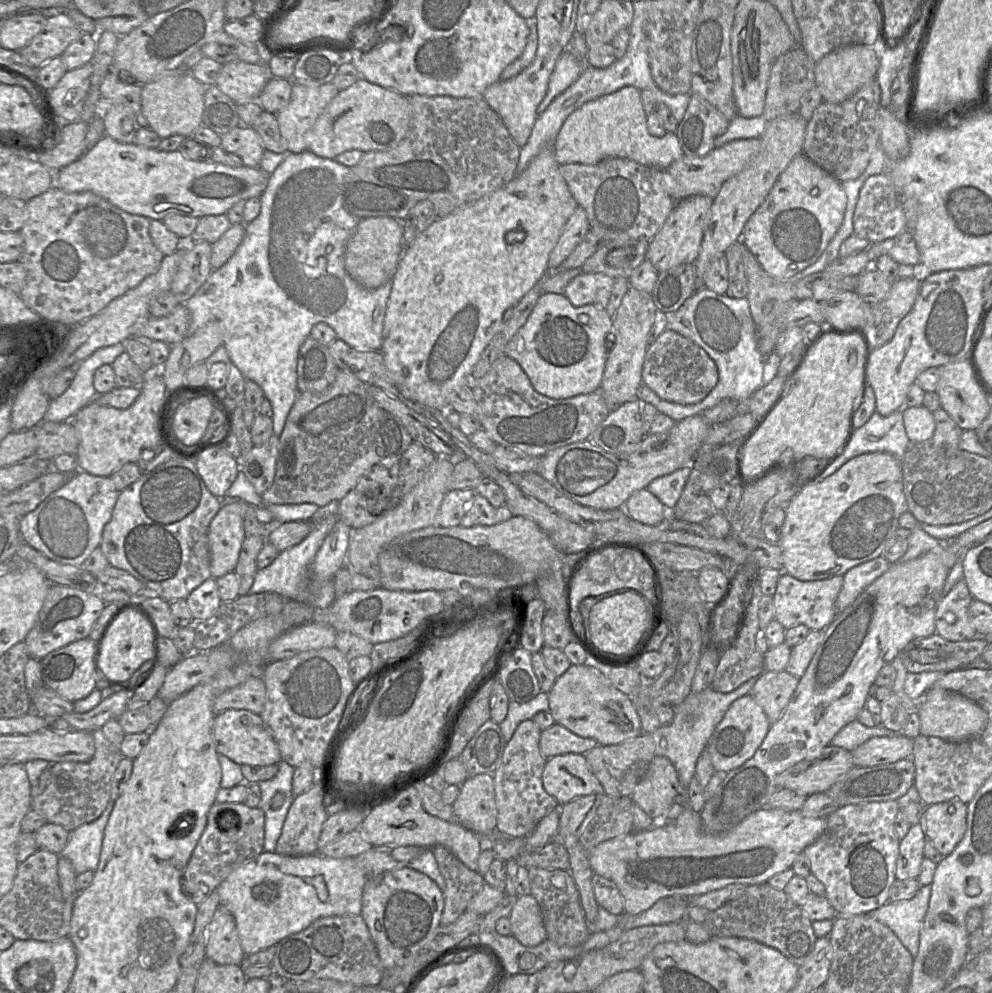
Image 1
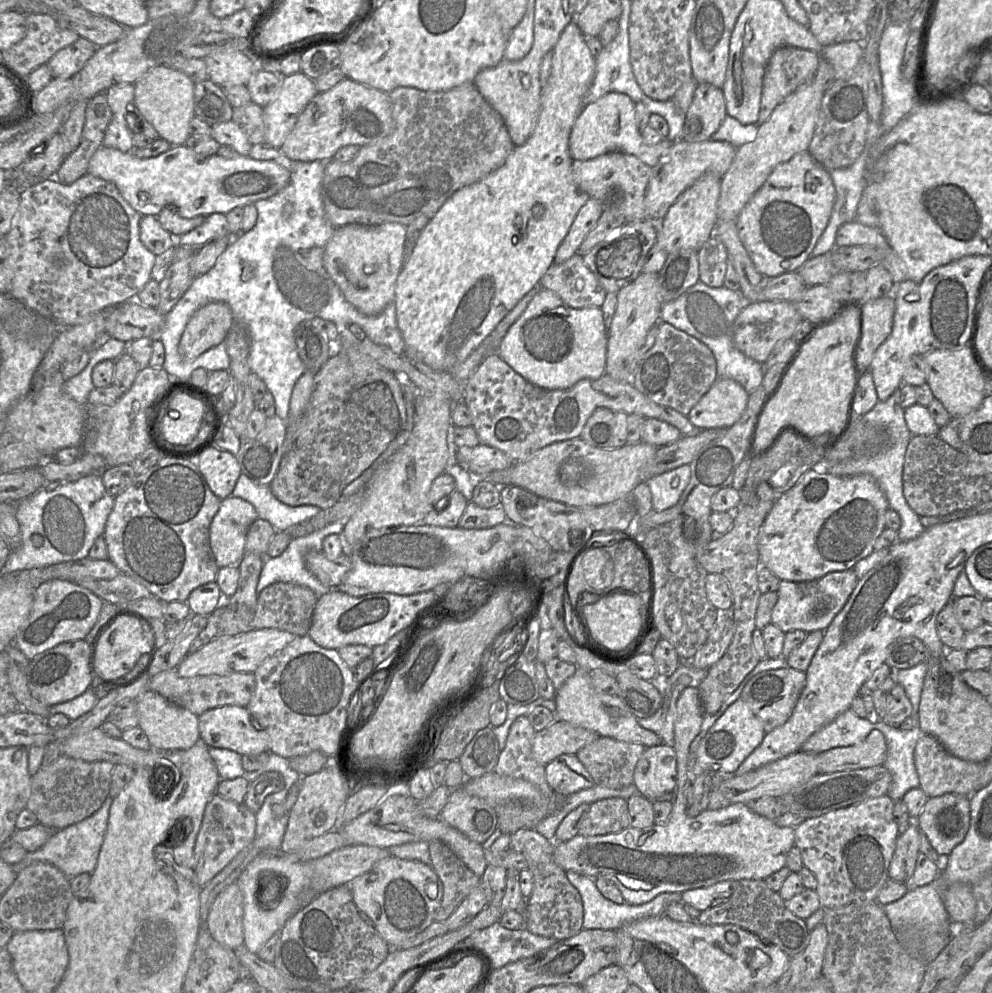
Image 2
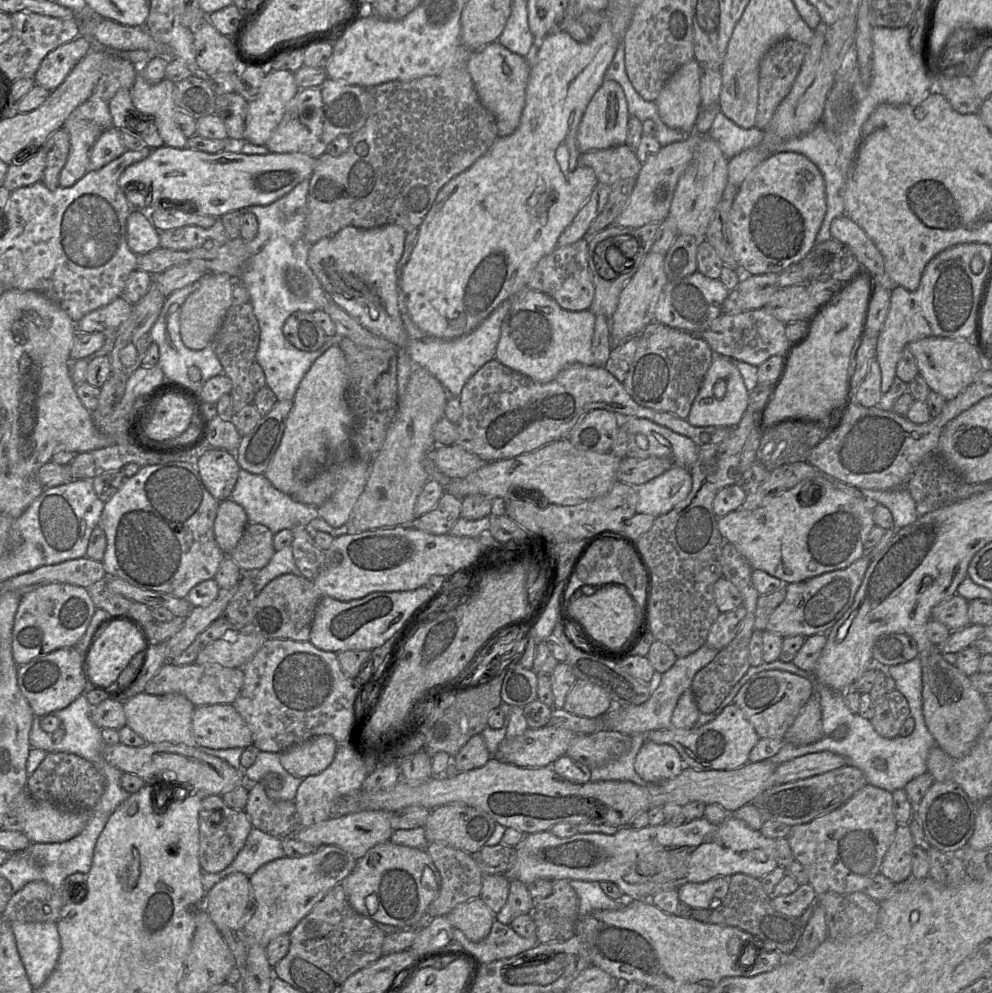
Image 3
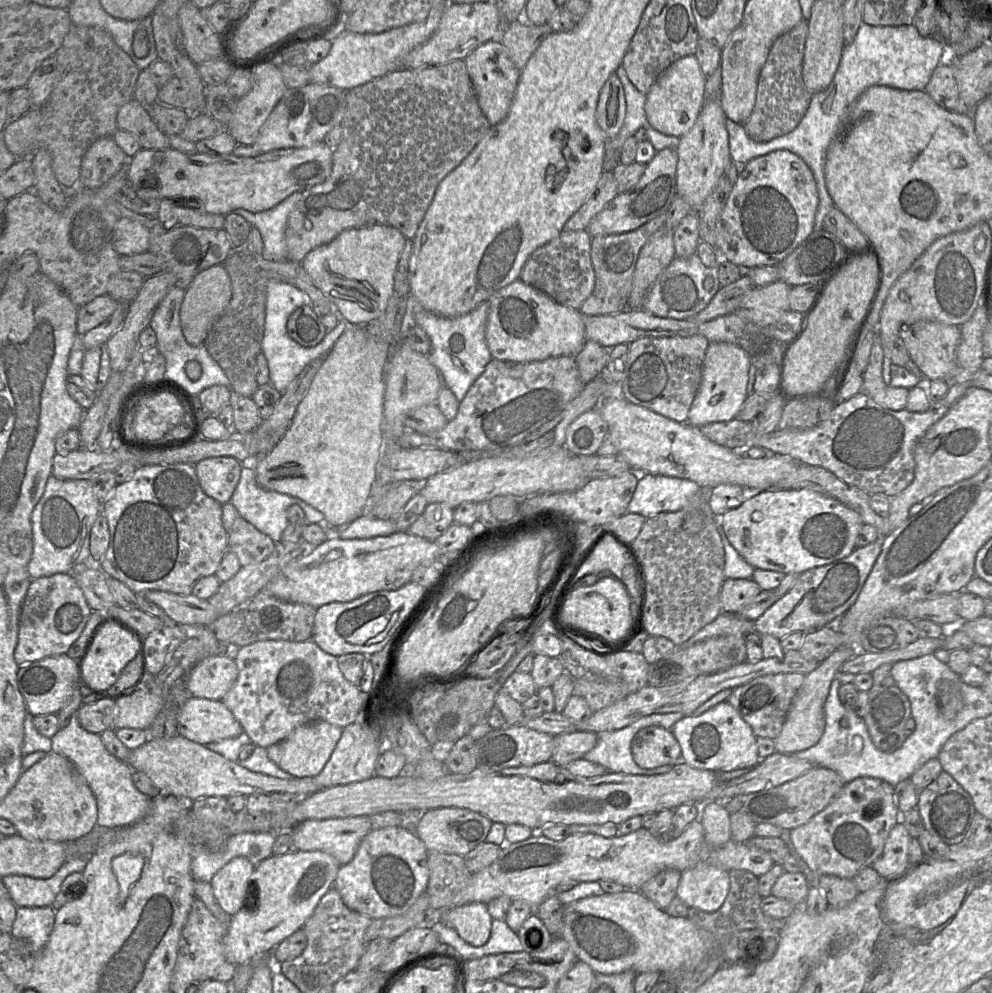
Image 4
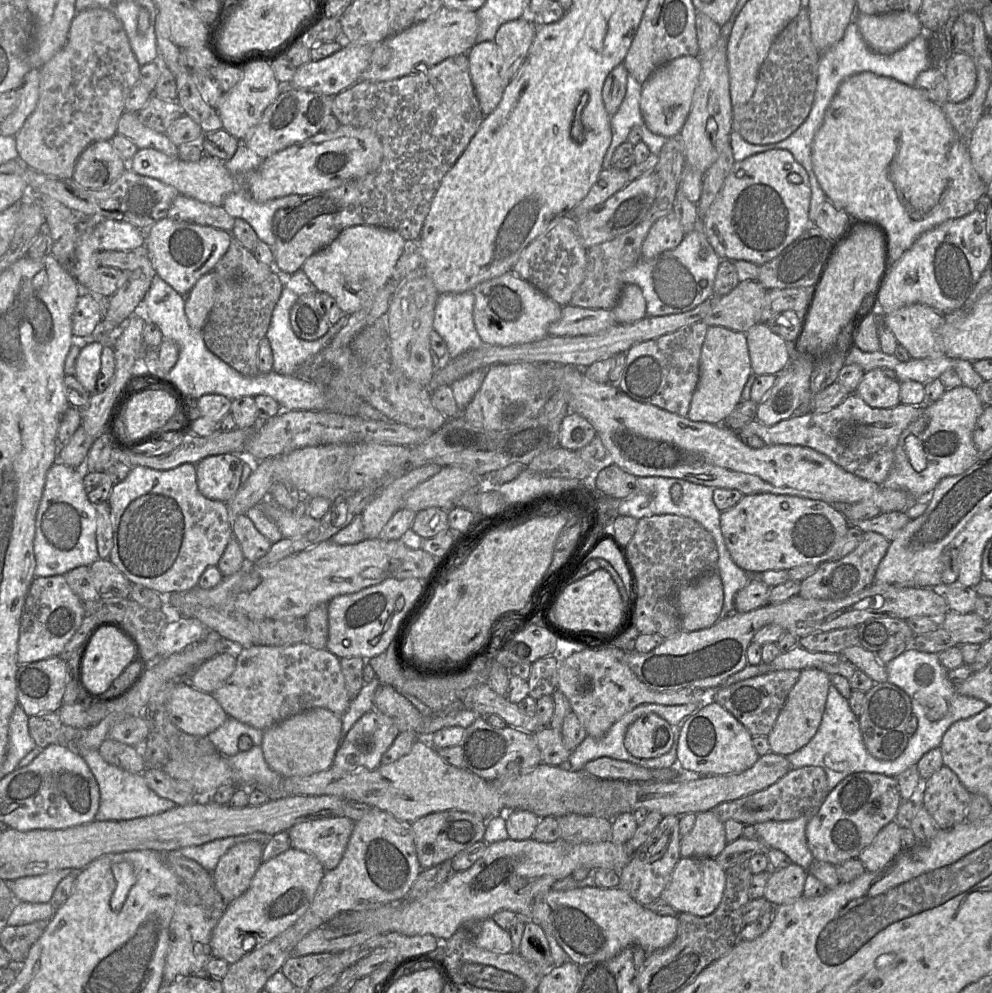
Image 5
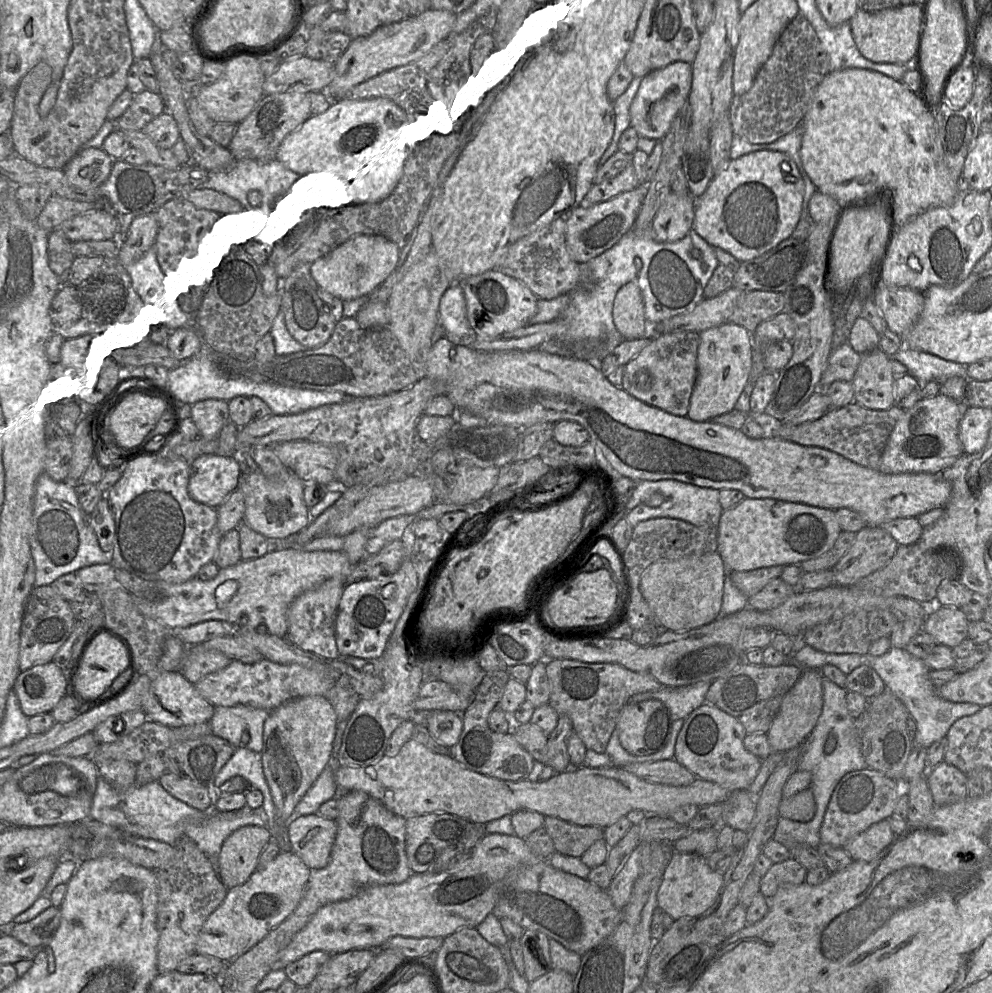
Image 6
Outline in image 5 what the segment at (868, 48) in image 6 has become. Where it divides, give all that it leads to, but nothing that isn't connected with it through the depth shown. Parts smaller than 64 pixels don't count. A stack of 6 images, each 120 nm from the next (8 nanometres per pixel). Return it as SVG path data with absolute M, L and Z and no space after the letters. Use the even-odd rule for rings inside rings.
M857 11L852 22L858 26L867 46L884 55L895 53L923 33L923 26L917 14L909 11L892 11L877 15Z

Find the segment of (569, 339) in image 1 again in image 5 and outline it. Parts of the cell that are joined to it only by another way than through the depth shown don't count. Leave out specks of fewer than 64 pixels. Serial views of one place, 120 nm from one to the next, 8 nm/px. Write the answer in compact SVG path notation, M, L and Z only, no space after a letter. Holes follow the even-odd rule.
M513 272L484 281L475 286L471 292L475 297L473 320L484 344L512 346L539 341L548 335L547 330L550 324L557 321L561 316L562 306Z

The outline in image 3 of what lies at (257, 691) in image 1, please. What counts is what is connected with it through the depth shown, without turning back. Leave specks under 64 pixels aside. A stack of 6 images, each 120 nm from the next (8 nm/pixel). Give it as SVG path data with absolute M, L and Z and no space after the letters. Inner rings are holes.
M166 662L147 683L145 691L151 695L181 694L196 707L215 704L232 704L244 682L241 668L228 668L215 663L176 665Z

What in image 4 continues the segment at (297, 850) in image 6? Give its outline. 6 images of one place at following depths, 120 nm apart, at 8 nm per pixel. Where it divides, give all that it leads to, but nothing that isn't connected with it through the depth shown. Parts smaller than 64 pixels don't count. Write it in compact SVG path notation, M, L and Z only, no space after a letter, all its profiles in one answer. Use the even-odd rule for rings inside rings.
M369 817L331 818L324 820L309 819L295 825L289 832L299 851L322 851L333 856L341 865L349 863L361 842L372 830Z

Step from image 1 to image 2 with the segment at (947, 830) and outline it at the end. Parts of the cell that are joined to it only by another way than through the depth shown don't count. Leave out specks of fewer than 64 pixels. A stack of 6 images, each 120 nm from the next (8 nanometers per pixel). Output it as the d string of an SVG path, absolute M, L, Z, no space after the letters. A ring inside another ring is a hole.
M947 793L928 798L916 822L939 855L949 855L970 826L970 797Z

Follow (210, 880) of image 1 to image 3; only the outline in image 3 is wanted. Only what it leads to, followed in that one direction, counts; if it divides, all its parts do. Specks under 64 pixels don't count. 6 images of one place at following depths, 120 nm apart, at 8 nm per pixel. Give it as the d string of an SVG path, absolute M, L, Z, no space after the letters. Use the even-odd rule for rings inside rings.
M221 795L204 797L199 811L199 864L202 872L224 870L242 849L252 828L245 810L228 807Z

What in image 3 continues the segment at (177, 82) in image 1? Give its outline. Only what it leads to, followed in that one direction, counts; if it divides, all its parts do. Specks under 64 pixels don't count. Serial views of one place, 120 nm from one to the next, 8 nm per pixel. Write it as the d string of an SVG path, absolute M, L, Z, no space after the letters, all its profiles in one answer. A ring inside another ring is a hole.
M138 69L130 94L137 111L153 121L165 146L186 148L188 138L177 127L174 120L177 109L173 99L174 85L175 83L166 78L151 84Z

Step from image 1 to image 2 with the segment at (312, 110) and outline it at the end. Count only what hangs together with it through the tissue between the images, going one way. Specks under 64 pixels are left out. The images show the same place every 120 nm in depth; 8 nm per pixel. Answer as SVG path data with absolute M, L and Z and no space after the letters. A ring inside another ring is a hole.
M302 72L283 77L277 97L263 107L265 145L281 148L299 116L317 93L314 80Z

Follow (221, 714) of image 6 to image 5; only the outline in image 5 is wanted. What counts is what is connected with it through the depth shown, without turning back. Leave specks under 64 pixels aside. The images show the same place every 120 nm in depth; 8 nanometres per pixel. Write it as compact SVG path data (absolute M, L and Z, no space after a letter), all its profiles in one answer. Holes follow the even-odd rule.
M232 717L228 719L207 737L214 744L218 753L231 757L239 752L238 740L241 736L248 736L254 746L262 744L264 730L242 723Z

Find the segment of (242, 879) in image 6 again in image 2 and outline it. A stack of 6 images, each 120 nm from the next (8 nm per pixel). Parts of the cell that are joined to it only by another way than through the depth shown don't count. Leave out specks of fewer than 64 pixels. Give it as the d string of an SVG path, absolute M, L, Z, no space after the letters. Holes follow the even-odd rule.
M235 882L217 896L205 927L214 940L234 950L244 944L243 915L243 896Z

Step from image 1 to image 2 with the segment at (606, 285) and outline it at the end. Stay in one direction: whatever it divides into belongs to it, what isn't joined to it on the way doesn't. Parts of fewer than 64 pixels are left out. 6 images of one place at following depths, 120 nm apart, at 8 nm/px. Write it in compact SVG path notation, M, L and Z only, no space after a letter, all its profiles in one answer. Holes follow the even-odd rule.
M574 254L563 263L553 263L540 279L542 289L555 292L571 308L601 307L606 291L585 265L583 256Z

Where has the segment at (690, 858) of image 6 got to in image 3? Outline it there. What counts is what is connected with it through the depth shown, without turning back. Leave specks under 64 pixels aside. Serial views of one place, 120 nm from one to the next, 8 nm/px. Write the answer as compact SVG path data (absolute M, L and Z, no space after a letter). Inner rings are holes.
M715 877L703 883L686 883L680 886L680 902L692 909L716 908L729 889L729 877Z

